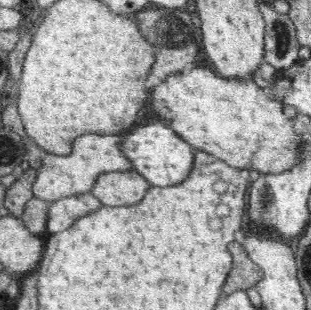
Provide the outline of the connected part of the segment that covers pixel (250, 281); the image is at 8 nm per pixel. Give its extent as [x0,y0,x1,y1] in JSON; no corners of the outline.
[221,240,262,294]

